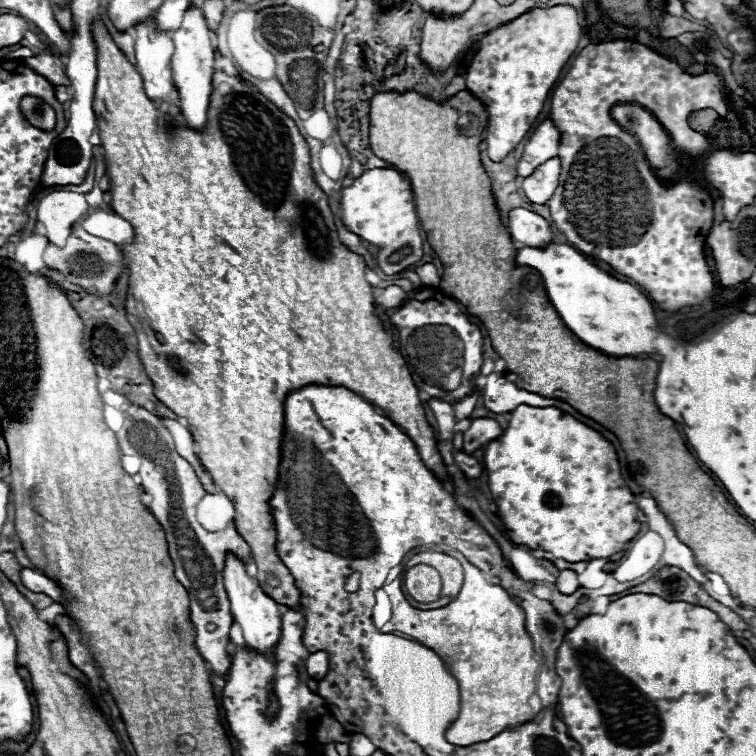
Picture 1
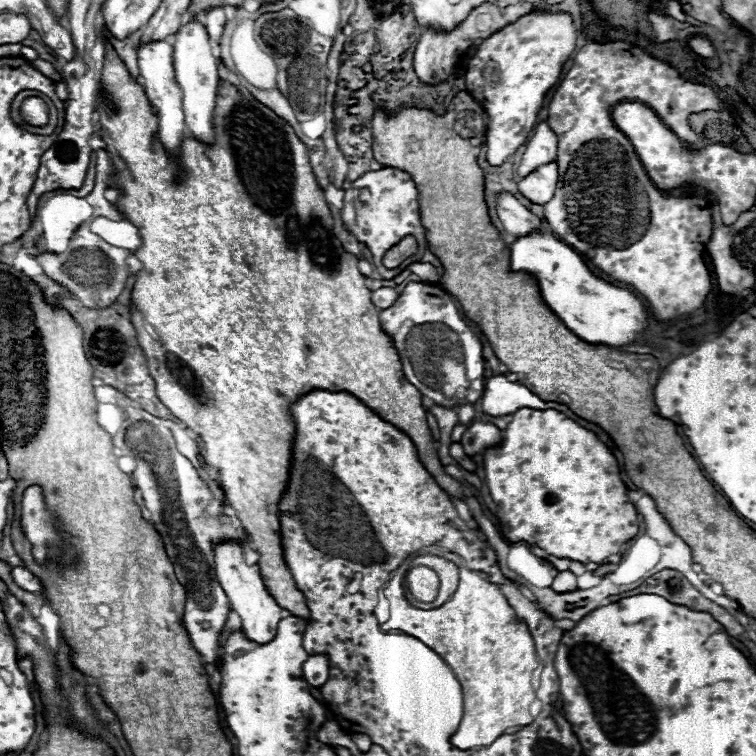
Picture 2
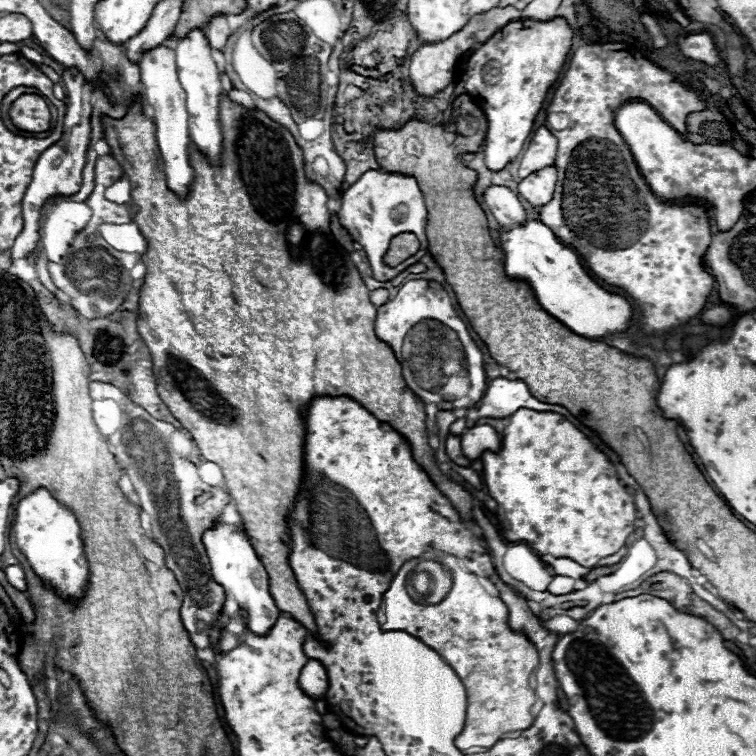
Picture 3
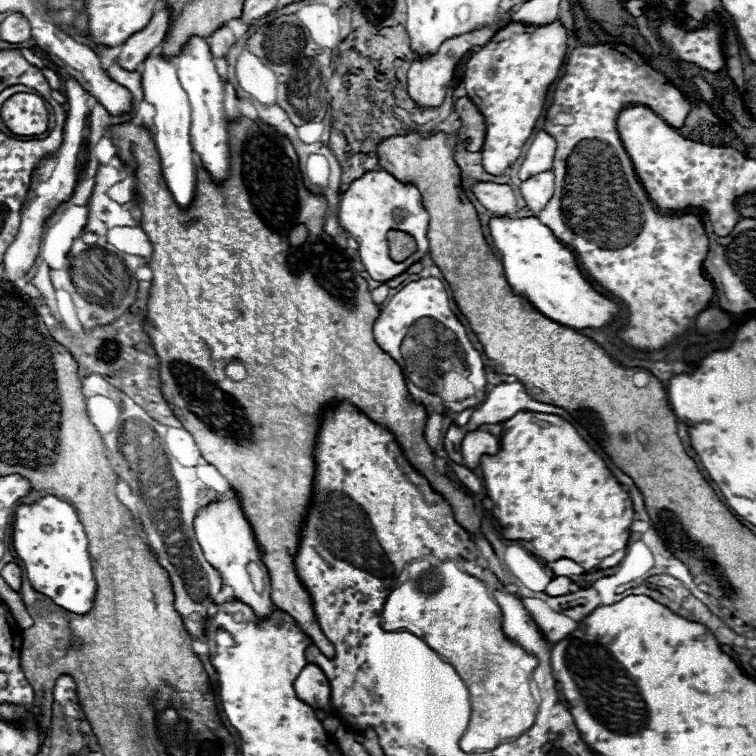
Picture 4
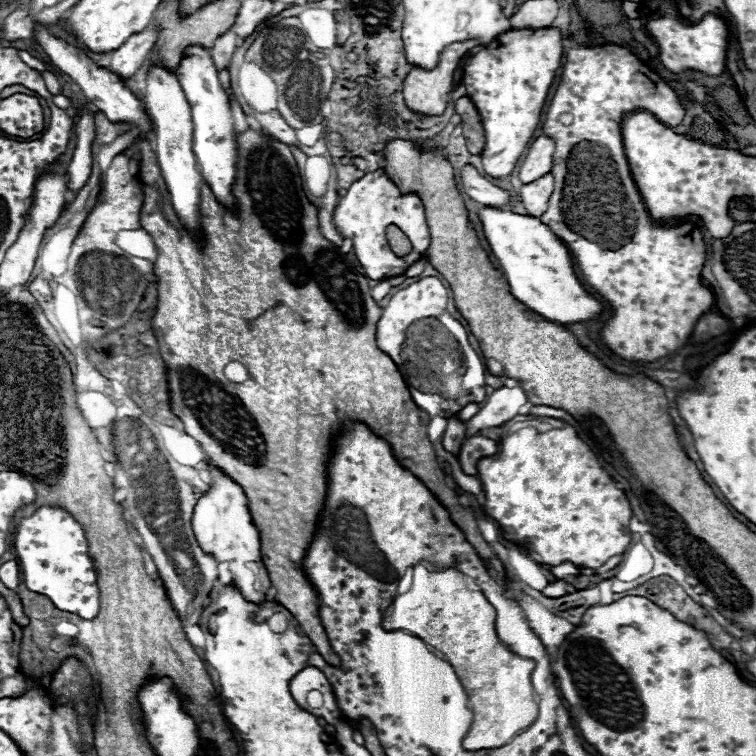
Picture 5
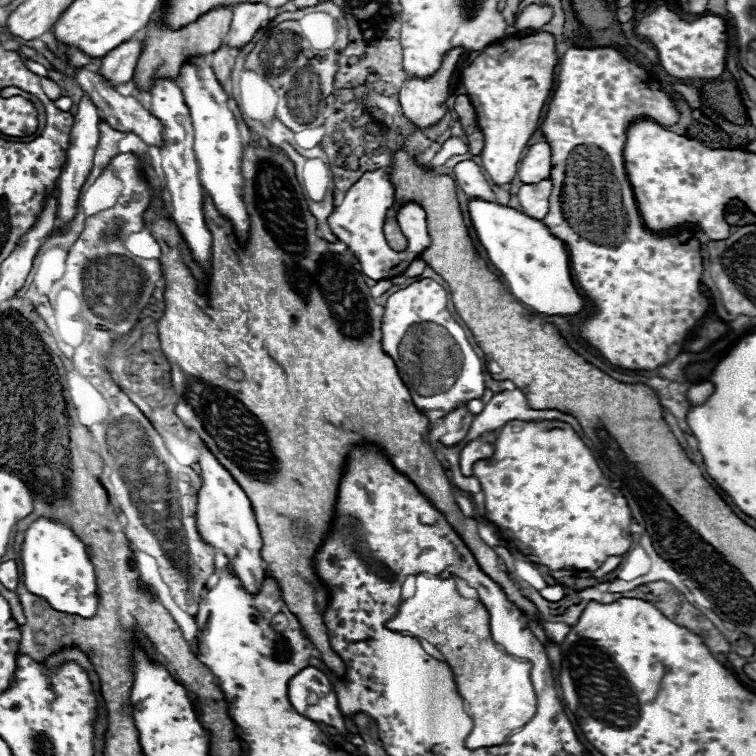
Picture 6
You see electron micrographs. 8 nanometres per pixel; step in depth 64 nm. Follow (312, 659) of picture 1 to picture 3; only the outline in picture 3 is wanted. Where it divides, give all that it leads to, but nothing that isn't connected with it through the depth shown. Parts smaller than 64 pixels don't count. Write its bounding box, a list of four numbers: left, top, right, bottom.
[300,660,328,700]

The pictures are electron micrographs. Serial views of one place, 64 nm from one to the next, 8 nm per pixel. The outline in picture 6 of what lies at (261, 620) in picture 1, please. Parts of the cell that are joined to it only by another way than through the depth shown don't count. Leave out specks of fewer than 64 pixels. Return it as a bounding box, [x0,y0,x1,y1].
[196,442,264,592]

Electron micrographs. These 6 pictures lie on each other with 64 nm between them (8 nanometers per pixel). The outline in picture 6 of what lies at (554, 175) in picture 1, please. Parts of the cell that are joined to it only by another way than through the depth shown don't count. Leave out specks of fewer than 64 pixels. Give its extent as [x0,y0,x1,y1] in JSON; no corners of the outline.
[518,180,552,222]

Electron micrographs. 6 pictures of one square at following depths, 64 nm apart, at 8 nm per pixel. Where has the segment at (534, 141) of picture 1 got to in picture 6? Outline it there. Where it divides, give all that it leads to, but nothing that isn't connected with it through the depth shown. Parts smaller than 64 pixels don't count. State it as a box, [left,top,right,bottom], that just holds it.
[518,142,552,184]

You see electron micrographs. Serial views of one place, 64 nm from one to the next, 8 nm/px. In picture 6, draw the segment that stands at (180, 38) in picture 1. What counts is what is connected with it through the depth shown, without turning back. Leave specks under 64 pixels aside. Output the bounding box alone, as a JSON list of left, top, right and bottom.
[176,58,250,246]

